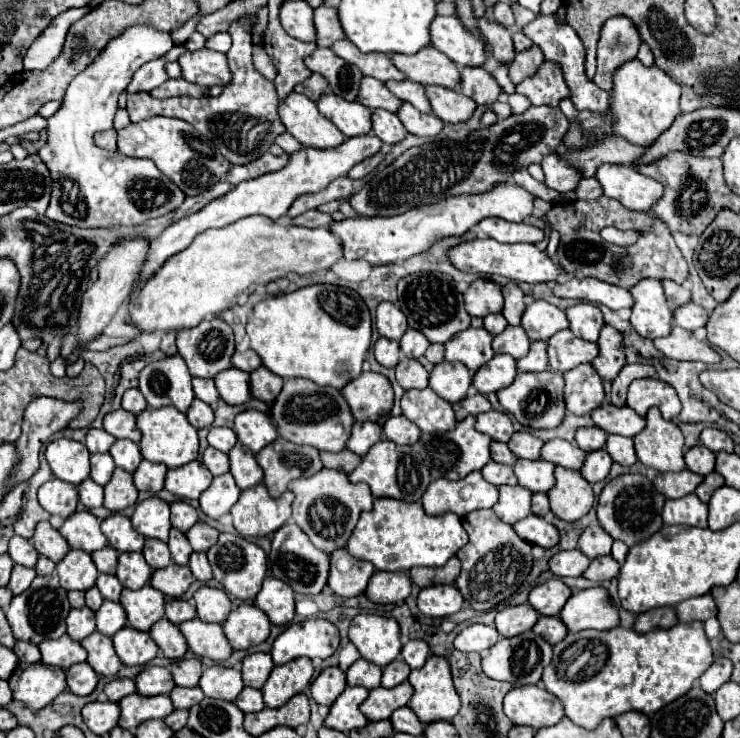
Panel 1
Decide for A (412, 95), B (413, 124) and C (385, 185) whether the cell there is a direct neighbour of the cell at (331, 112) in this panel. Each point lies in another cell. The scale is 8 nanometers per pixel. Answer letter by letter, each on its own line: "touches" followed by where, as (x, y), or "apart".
A: apart
B: apart
C: apart

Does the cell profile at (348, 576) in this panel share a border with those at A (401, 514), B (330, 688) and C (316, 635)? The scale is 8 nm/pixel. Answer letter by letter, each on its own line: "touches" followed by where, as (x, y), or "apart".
A: touches (359, 558)
B: apart
C: apart

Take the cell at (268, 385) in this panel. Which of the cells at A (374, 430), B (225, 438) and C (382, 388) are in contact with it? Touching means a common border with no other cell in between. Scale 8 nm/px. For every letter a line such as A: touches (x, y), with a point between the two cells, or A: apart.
A: apart
B: apart
C: apart

